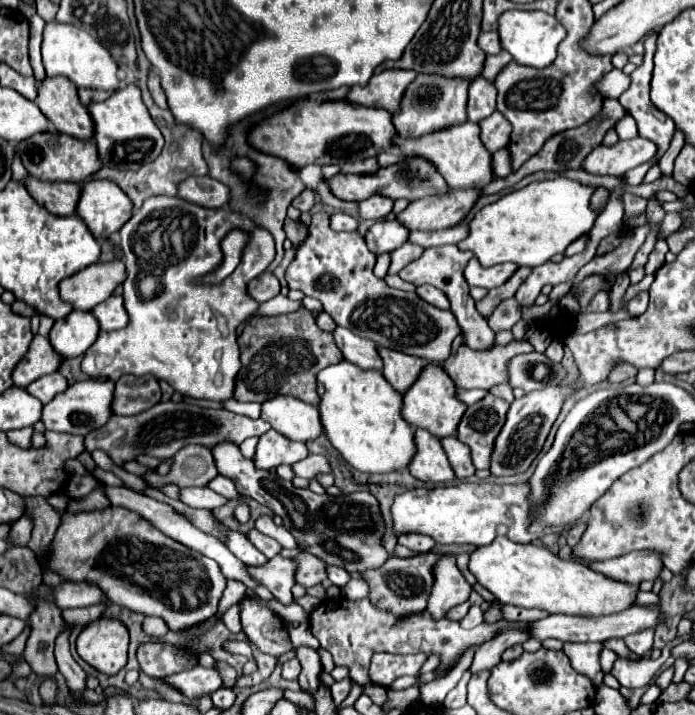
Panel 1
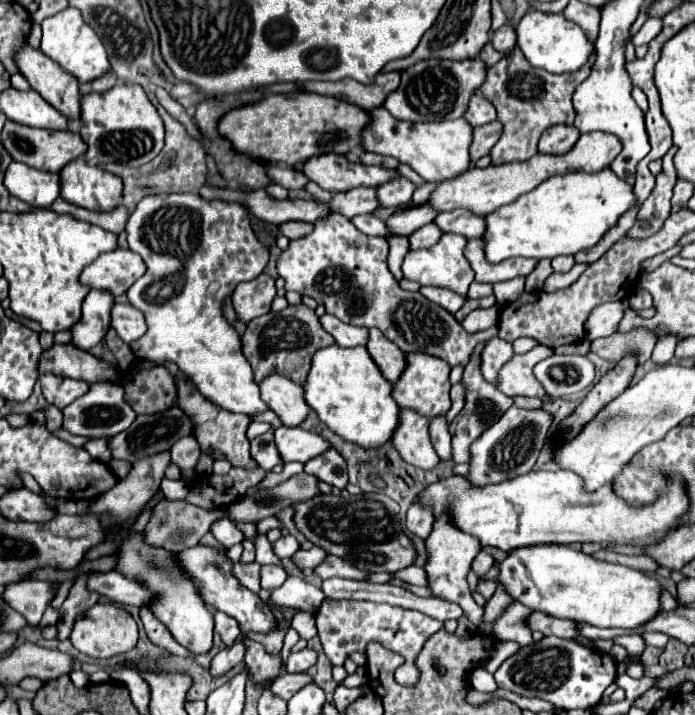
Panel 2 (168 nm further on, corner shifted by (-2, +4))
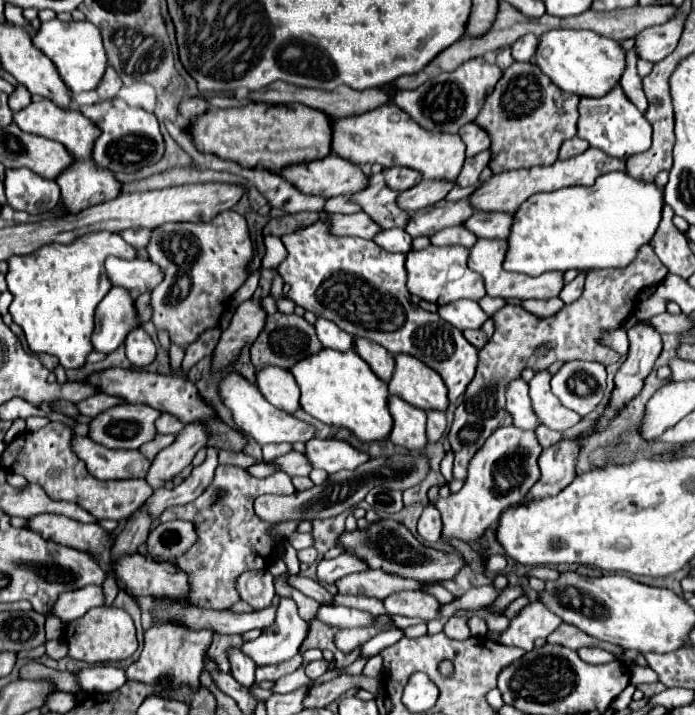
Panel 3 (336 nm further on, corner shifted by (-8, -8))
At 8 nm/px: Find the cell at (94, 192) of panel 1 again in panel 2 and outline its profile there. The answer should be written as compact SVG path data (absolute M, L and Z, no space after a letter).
M77 158L61 172L61 198L87 208L91 212L115 210L123 196L123 184L119 176L105 172L97 166L87 166L83 158Z

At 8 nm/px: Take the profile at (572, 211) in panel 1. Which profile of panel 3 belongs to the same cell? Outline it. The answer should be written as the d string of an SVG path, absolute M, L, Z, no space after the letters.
M609 172L597 178L593 186L567 186L555 192L541 192L525 200L515 212L515 222L509 234L509 252L503 268L509 272L523 272L537 276L547 270L587 270L587 268L625 268L639 248L649 244L657 232L663 210L663 192L655 182L645 182L627 172Z

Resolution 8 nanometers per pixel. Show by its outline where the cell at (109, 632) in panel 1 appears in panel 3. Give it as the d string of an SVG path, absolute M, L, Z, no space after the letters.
M101 606L89 610L85 616L77 618L75 622L65 624L65 642L69 646L69 656L75 660L85 660L91 664L97 662L111 662L111 660L125 660L137 650L135 626L131 616L113 606Z

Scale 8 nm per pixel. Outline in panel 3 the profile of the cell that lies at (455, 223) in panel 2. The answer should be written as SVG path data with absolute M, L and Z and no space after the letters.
M477 210L465 226L479 238L507 238L513 224L511 212L483 212Z

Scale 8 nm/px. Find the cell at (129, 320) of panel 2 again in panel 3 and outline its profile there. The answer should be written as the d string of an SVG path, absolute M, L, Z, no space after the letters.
M137 328L135 332L131 332L127 336L125 352L127 352L129 362L137 368L145 368L151 362L155 362L155 358L157 358L157 346L143 328Z

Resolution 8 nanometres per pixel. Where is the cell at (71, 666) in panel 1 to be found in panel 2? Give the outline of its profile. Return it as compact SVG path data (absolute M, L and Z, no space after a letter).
M85 574L77 580L77 584L71 588L67 600L63 602L59 610L59 620L57 620L57 640L63 642L69 638L73 624L81 612L87 612L91 606L95 606L99 600L99 594L89 592L85 588Z

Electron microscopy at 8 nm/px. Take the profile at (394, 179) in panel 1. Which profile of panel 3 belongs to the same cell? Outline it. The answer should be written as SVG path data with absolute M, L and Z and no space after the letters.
M333 154L305 164L291 164L289 168L281 170L279 176L301 192L323 198L351 196L367 186L367 176L359 166Z

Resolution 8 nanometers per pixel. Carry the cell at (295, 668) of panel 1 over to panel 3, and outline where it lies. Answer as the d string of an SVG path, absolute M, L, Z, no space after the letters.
M323 658L323 660L313 660L313 662L309 662L309 664L305 666L305 672L307 672L307 676L309 676L311 680L323 676L327 670L329 670L329 662L327 662L325 658Z

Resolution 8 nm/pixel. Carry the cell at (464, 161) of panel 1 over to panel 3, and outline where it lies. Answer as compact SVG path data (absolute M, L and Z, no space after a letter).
M385 102L383 106L369 110L365 114L355 114L347 118L331 118L331 150L333 154L361 166L361 164L381 164L385 168L405 166L423 174L425 180L457 180L461 164L465 162L465 144L457 134L431 132L421 128L409 114L405 114L395 102Z

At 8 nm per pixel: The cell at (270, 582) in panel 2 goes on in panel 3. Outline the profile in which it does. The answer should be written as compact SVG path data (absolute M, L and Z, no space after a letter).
M281 598L275 624L263 630L257 640L245 642L243 652L251 656L259 666L279 664L299 652L307 632L309 624L297 614L297 606L293 604L293 600Z

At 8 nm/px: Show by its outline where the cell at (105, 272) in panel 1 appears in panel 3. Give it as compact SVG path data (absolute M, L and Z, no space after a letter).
M109 256L105 260L105 268L111 278L111 284L127 288L133 298L147 290L153 290L163 280L163 270L151 260L123 260Z

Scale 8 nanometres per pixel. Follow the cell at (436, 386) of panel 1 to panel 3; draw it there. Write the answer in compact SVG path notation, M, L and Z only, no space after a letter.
M395 354L395 372L389 380L389 392L421 410L445 410L447 388L437 372L409 354Z

